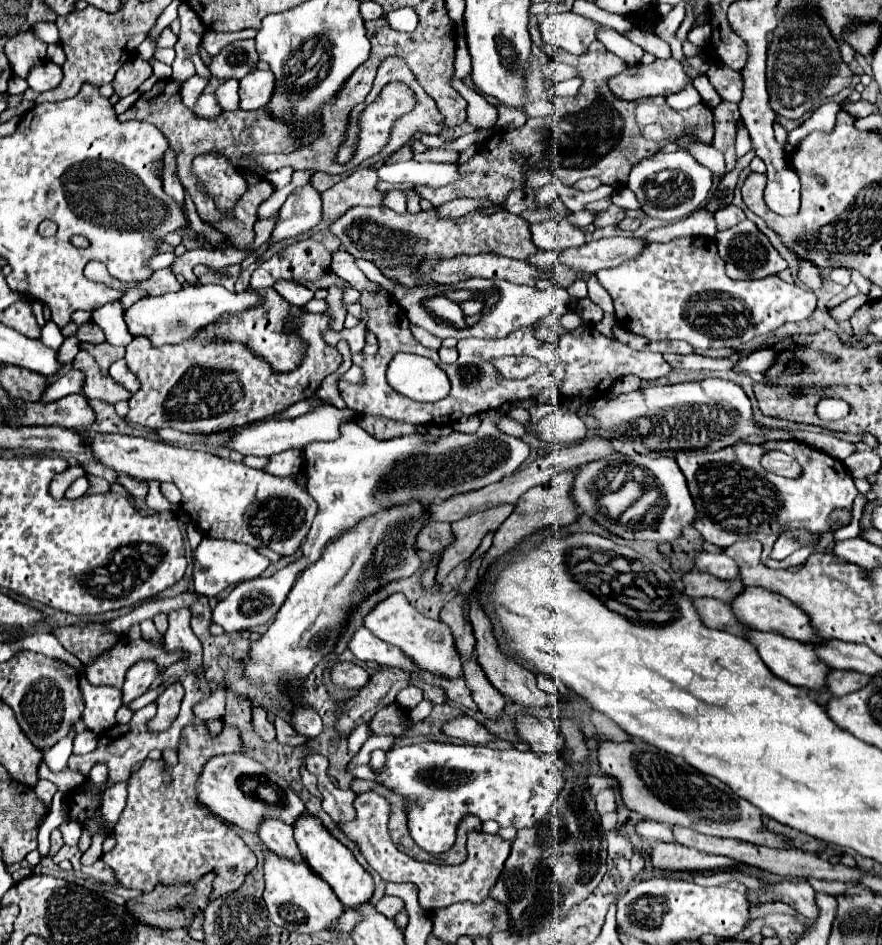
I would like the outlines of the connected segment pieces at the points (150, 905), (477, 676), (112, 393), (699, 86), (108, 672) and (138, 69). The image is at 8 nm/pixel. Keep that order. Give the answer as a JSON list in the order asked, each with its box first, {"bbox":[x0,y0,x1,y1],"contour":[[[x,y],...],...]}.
[{"bbox":[126,874,214,928],"contour":[[[206,874],[194,886],[174,886],[174,888],[158,886],[156,890],[152,890],[148,894],[140,894],[138,898],[130,900],[126,904],[128,912],[132,912],[144,924],[152,924],[152,926],[160,926],[160,928],[188,928],[190,922],[194,920],[194,916],[204,912],[204,908],[208,906],[208,894],[212,890],[210,888],[212,878],[214,878],[214,874]]]},{"bbox":[464,654,504,720],"contour":[[[476,654],[468,662],[464,662],[464,680],[480,712],[492,720],[498,718],[504,708],[504,696],[500,696],[500,692],[488,682],[488,678],[484,676],[484,670],[480,670]]]},{"bbox":[72,348,132,404],"contour":[[[80,348],[80,352],[76,354],[72,368],[78,368],[86,374],[86,382],[84,382],[84,396],[86,398],[104,400],[108,404],[116,404],[120,400],[132,398],[132,394],[122,384],[118,384],[110,376],[102,374],[102,370],[96,364],[96,360],[92,358],[92,354],[88,354],[84,348]]]},{"bbox":[694,76,718,108],"contour":[[[700,76],[700,78],[696,78],[696,80],[694,80],[694,86],[696,86],[696,90],[700,92],[702,100],[706,100],[704,104],[708,104],[708,106],[712,108],[714,100],[718,100],[718,94],[716,94],[716,90],[712,88],[712,84],[708,82],[708,78],[706,78],[706,76]]]},{"bbox":[86,638,184,688],"contour":[[[126,638],[124,642],[118,642],[108,654],[102,654],[92,666],[86,666],[86,678],[92,686],[114,686],[122,688],[126,672],[132,664],[138,660],[154,660],[160,666],[168,668],[168,664],[176,664],[184,658],[182,650],[168,652],[164,648],[148,646],[142,638]]]},{"bbox":[112,58,152,98],"contour":[[[134,58],[134,60],[126,62],[126,64],[118,70],[118,74],[116,74],[114,82],[112,82],[112,84],[114,84],[114,92],[116,92],[120,98],[124,98],[124,96],[136,92],[138,86],[140,86],[144,80],[148,80],[150,76],[152,76],[152,66],[150,66],[146,60],[142,60],[142,58]]]}]

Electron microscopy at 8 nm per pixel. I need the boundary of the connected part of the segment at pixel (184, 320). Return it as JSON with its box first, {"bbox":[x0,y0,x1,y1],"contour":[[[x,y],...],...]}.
{"bbox":[124,284,260,346],"contour":[[[218,284],[186,286],[178,292],[170,292],[164,296],[142,298],[124,312],[124,320],[134,336],[146,336],[148,340],[152,340],[154,346],[162,346],[162,344],[182,342],[184,338],[190,338],[196,332],[196,328],[208,326],[210,322],[218,322],[226,312],[234,314],[246,310],[248,306],[256,306],[256,302],[260,302],[256,292],[236,294],[236,292],[228,292]]]}

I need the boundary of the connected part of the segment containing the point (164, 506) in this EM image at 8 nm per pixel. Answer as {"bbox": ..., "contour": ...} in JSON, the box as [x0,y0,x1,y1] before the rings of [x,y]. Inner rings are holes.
{"bbox":[146,482,176,512],"contour":[[[148,482],[150,490],[148,490],[148,496],[146,496],[146,504],[150,510],[154,512],[160,512],[160,510],[176,510],[176,506],[168,504],[164,498],[162,498],[162,492],[160,492],[160,482]]]}

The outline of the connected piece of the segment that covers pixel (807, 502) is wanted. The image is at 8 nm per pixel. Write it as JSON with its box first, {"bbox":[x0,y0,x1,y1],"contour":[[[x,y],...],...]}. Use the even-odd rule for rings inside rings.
{"bbox":[676,442,858,568],"contour":[[[764,442],[760,446],[736,444],[712,454],[680,452],[676,454],[676,460],[688,480],[688,490],[696,506],[696,520],[692,526],[702,534],[702,538],[720,548],[726,548],[740,538],[756,538],[764,546],[762,562],[770,568],[800,566],[812,554],[812,546],[820,542],[824,532],[836,532],[842,528],[838,520],[832,520],[832,512],[838,508],[852,512],[858,496],[854,478],[848,474],[844,462],[804,442]],[[772,450],[782,450],[794,456],[802,464],[802,476],[798,480],[788,480],[766,472],[760,458]],[[794,528],[808,530],[812,534],[812,544],[790,554],[782,562],[772,560],[770,552],[778,536],[784,530]]]}

